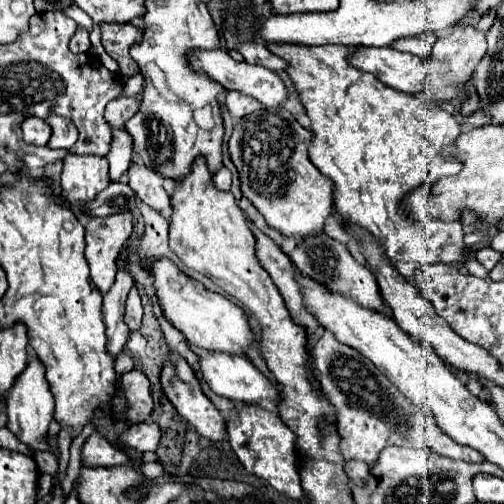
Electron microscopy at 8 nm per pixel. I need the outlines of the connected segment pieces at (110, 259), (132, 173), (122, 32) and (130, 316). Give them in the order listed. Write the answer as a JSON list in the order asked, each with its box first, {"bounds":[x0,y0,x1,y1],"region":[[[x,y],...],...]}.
[{"bounds":[86,214,130,294],"region":[[[130,214],[94,218],[86,224],[86,260],[90,264],[90,276],[100,294],[108,294],[114,284],[114,276],[118,270],[116,256],[126,244],[130,232]]]},{"bounds":[128,162,170,212],"region":[[[132,162],[128,170],[128,184],[142,202],[146,202],[158,212],[168,212],[170,194],[164,188],[166,186],[164,176],[156,174],[154,170],[148,170],[146,166],[140,166],[138,162]]]},{"bounds":[100,24,142,76],"region":[[[104,24],[100,26],[104,50],[118,62],[122,76],[138,72],[138,64],[130,56],[130,46],[140,40],[142,30],[134,24]]]},{"bounds":[126,286,142,330],"region":[[[132,286],[128,298],[126,298],[126,324],[130,330],[138,330],[142,322],[142,304],[140,304],[140,294],[138,288]]]}]

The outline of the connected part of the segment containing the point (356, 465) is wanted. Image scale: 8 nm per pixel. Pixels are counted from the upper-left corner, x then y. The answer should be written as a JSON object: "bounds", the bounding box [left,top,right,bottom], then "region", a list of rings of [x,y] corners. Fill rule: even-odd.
{"bounds":[344,460,368,484],"region":[[[350,460],[346,466],[344,466],[344,472],[348,472],[350,476],[350,482],[352,484],[364,484],[366,482],[366,476],[368,476],[368,466],[364,462],[354,462]]]}

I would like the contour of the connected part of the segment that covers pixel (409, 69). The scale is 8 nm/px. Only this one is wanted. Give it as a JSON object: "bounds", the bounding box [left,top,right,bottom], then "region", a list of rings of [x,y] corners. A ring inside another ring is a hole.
{"bounds":[348,46,426,94],"region":[[[358,46],[350,56],[348,62],[364,72],[372,72],[390,88],[408,94],[420,94],[424,90],[426,66],[424,62],[410,52],[400,52],[394,48],[376,48]]]}

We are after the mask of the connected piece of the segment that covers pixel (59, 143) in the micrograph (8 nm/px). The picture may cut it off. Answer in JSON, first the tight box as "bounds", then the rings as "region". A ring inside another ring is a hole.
{"bounds":[46,114,78,150],"region":[[[50,114],[46,122],[52,126],[52,138],[48,142],[48,148],[66,148],[66,150],[70,150],[76,144],[78,130],[76,130],[76,126],[72,124],[70,118]]]}

